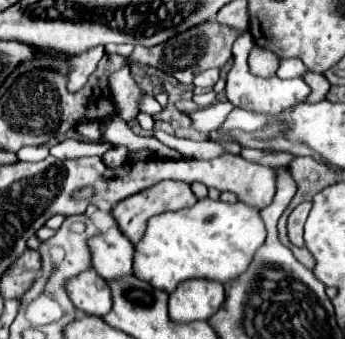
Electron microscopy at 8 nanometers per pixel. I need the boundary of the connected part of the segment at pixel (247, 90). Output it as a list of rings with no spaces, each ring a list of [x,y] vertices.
[[[248,32],[243,33],[240,38],[233,44],[233,67],[227,75],[227,99],[241,109],[249,109],[249,111],[259,111],[259,113],[279,113],[299,101],[307,101],[309,95],[309,87],[307,83],[299,77],[299,79],[279,79],[279,77],[271,77],[271,79],[263,79],[257,75],[251,75],[249,65],[247,65],[247,54],[250,53],[254,44],[252,35]]]

